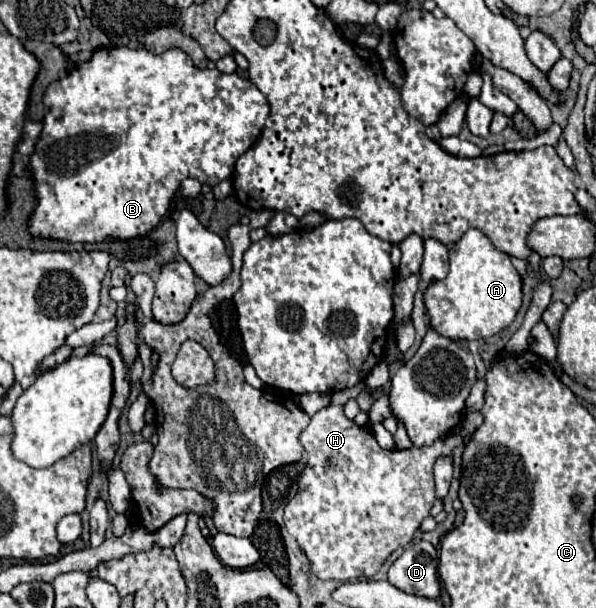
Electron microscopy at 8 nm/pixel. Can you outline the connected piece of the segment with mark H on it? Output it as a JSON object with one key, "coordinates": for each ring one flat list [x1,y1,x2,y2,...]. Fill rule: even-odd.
{"coordinates":[[328,405,312,415,310,425,300,433,300,443,304,447,306,465,298,479,298,493,284,507,286,529,306,553,310,571,316,573,316,577,356,581,362,577,374,577,400,543,406,547,412,541,422,519,430,515,436,499,432,473,434,461,440,455,450,455,452,449,462,443,462,437,450,435,444,437,444,441,436,441,436,445,420,449,412,447,404,451,386,451,376,443,366,425,356,425,354,419,344,415,342,405]]}

